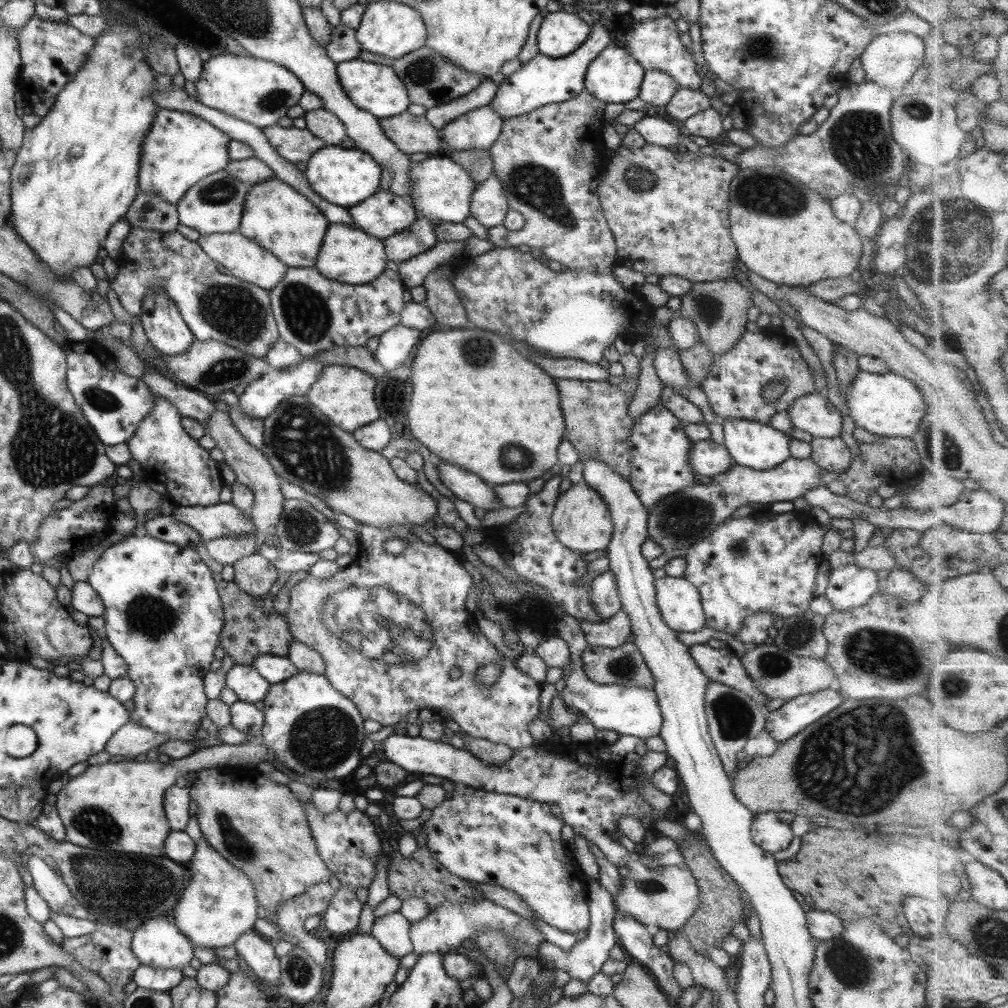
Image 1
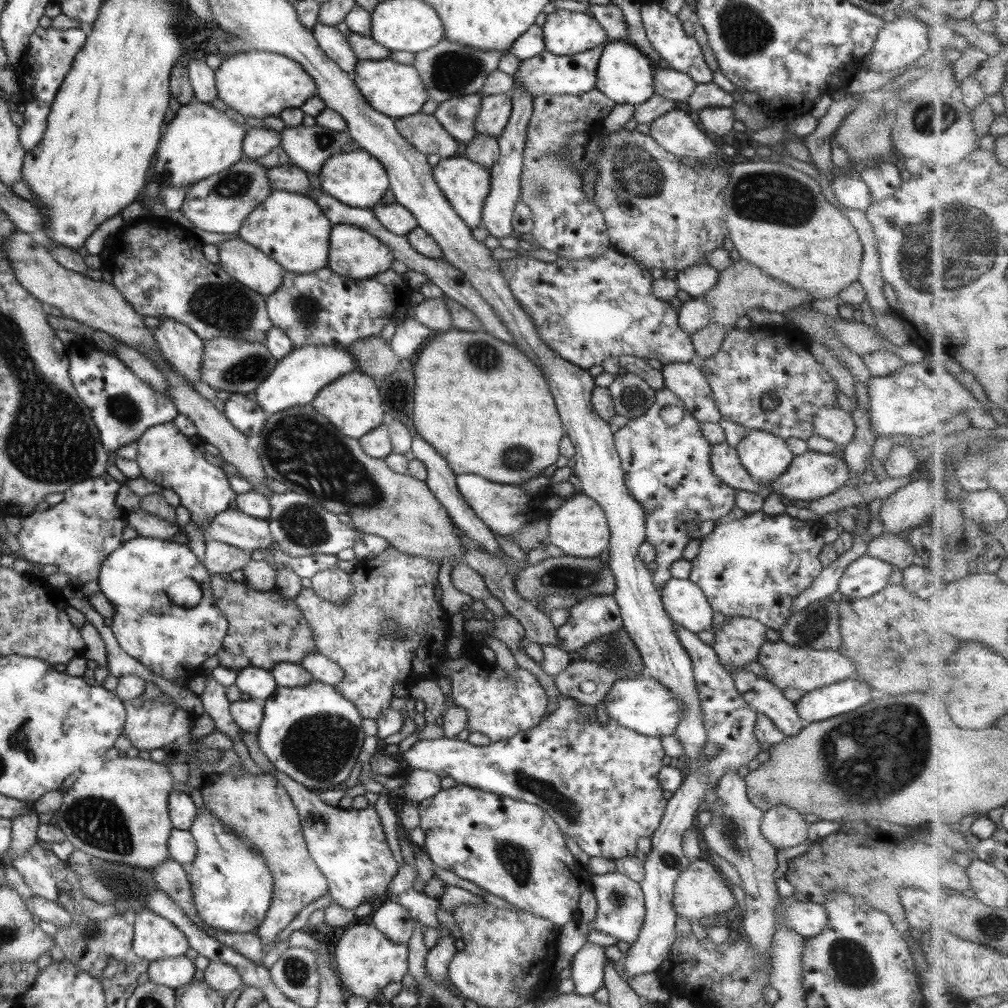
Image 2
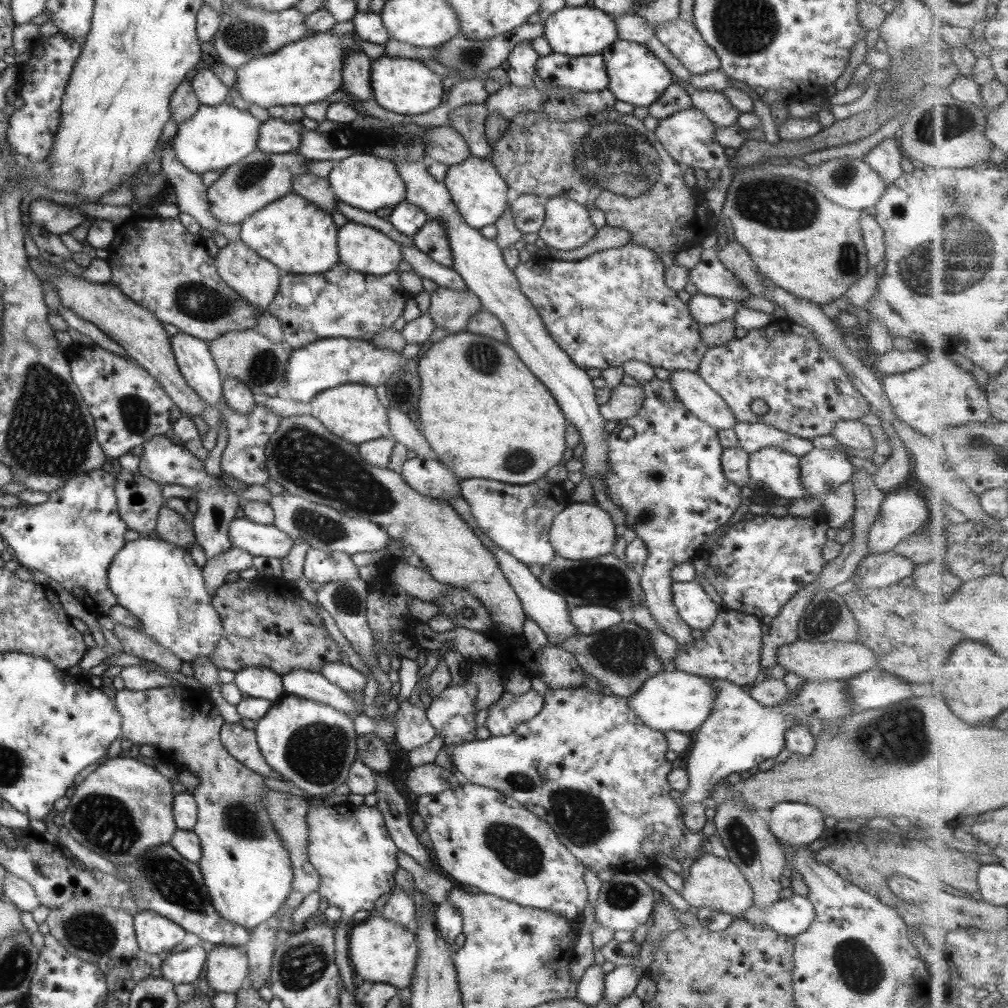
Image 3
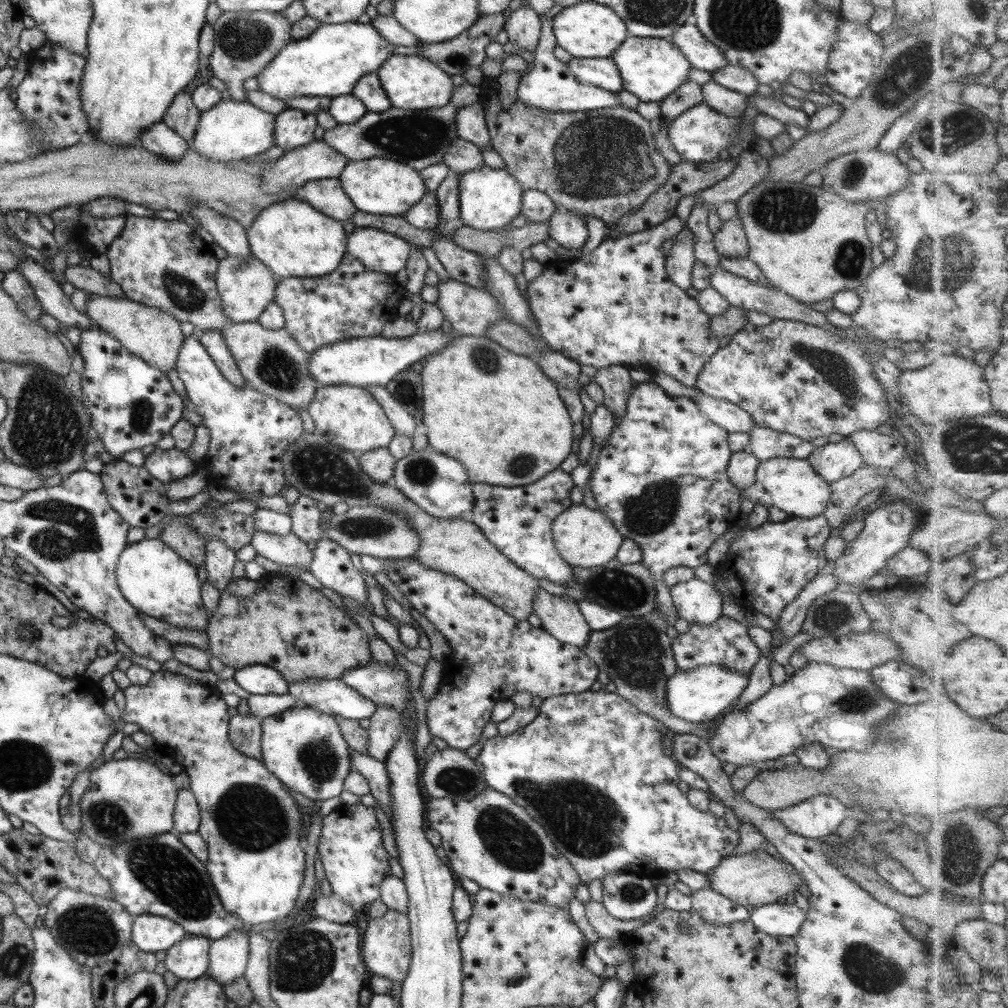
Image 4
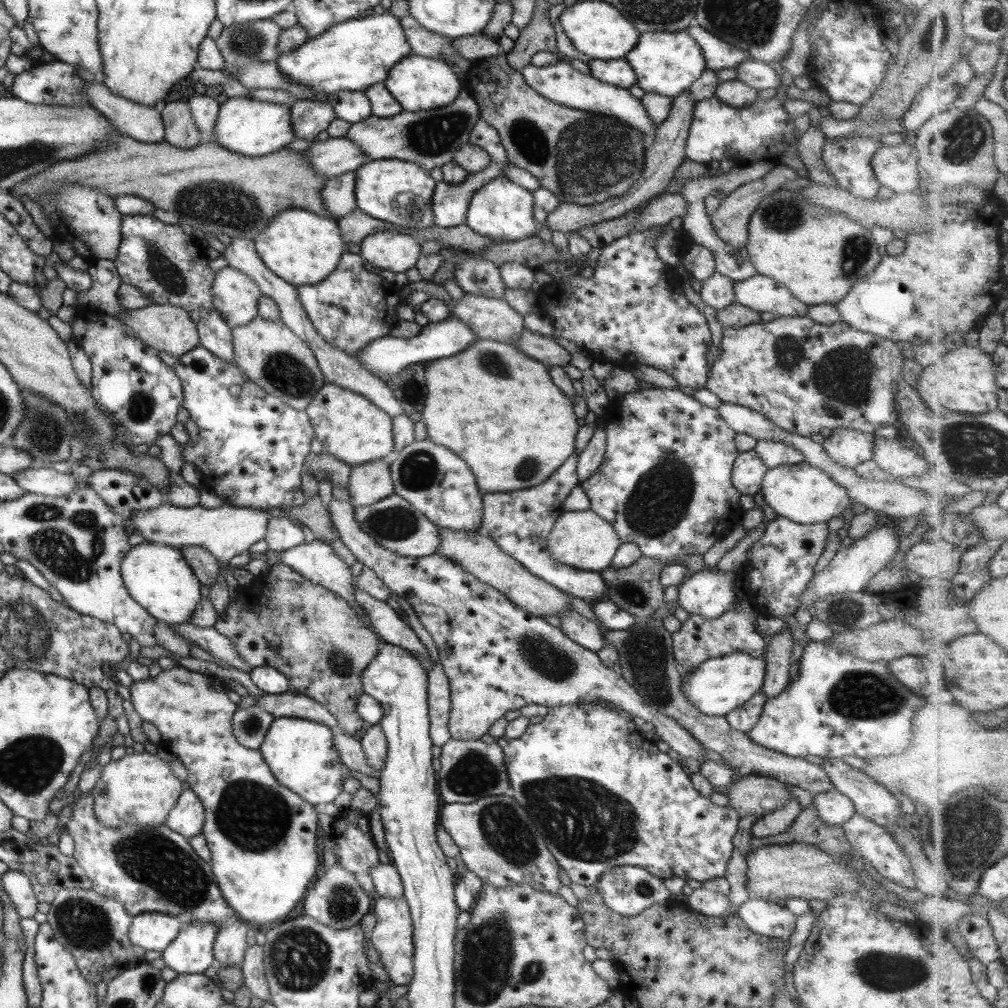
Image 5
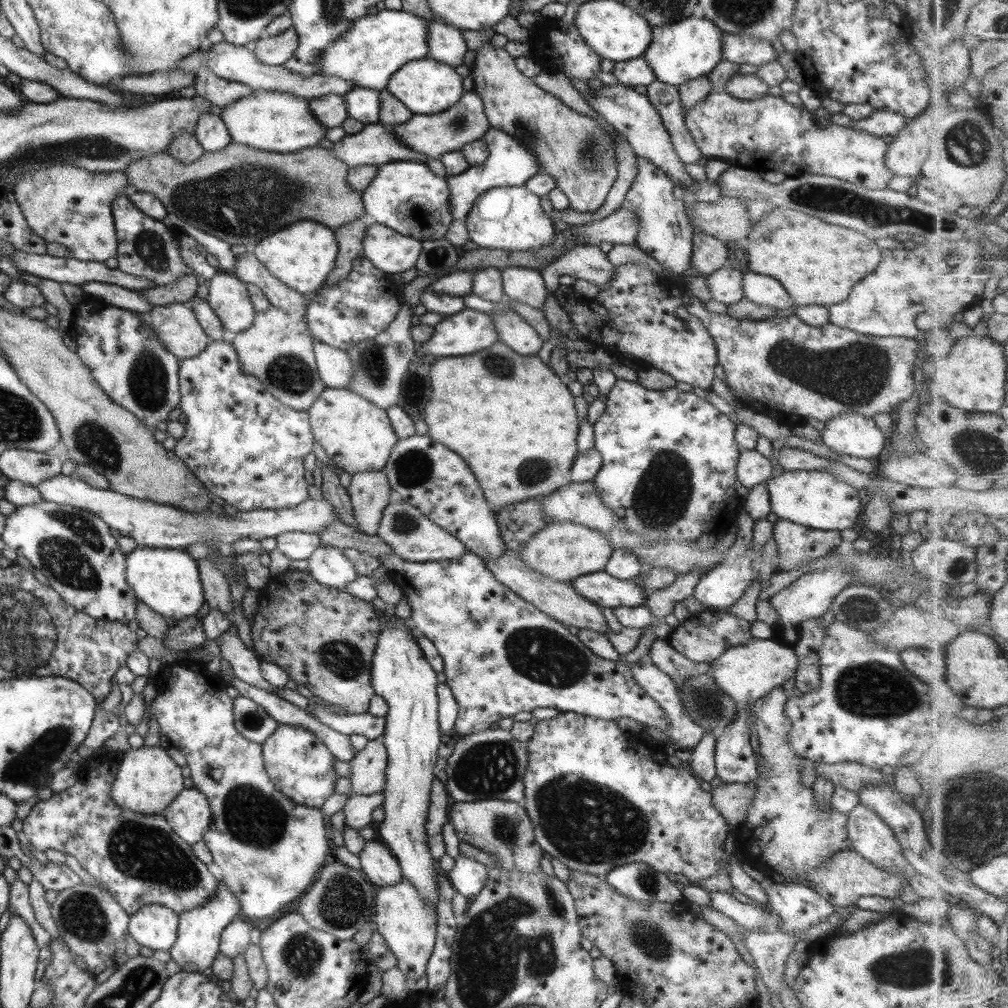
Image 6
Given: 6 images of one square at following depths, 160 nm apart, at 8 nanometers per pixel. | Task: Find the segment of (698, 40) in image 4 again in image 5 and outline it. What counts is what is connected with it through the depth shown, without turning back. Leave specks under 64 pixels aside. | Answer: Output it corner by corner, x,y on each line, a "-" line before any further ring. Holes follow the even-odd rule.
695,18
689,23
686,31
700,48
705,70
715,72
727,68
735,69
748,58
744,50
733,48
727,41
723,41
705,28
701,28

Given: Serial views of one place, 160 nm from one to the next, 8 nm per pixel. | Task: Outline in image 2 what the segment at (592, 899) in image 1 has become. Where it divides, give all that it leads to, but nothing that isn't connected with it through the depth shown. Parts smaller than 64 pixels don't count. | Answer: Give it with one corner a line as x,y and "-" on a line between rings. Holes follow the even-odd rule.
586,942
572,954
568,966
575,994
592,996
603,986
605,960
604,948
597,943

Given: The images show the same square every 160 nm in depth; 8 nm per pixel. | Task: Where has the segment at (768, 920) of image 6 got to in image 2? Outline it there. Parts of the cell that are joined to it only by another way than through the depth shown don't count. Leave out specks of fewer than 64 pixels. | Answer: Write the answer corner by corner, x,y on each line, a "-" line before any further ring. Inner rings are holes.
793,898
785,899
782,917
790,929
807,938
821,934
827,924
825,909
820,904
795,901

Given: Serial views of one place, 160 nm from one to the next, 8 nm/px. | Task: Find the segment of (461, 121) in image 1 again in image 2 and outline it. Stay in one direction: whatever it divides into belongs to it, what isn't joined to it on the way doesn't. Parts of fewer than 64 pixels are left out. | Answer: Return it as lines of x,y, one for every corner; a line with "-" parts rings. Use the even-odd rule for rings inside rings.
510,93
482,97
480,107
472,127
477,135
495,136
503,132
510,114
512,100

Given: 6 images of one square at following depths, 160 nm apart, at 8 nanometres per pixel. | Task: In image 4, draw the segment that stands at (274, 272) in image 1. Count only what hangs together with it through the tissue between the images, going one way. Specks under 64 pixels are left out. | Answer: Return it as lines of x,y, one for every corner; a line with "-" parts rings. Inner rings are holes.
227,256
217,261
216,290
227,320
233,324
254,322
273,301
277,277
263,262
253,256

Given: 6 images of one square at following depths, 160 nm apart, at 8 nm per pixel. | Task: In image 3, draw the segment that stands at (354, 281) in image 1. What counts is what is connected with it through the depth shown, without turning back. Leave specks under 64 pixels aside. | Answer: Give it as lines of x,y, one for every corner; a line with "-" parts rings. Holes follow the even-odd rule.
346,221
336,230
336,247
338,262
343,262
347,269
362,275
384,276
397,271
397,266
401,262
398,243
377,229
353,221

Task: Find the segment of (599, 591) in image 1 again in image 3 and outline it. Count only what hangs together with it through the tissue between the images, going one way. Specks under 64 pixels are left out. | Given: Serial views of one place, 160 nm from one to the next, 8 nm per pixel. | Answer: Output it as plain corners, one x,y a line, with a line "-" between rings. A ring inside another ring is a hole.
577,605
569,611
569,622
577,634
589,636
601,632
625,618
618,610
601,605

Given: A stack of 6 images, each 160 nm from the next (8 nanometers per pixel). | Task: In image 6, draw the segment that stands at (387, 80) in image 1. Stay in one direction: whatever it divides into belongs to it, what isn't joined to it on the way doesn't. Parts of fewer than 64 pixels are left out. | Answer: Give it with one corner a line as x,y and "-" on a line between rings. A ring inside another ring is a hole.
419,58
407,61
399,67
389,78
386,84
390,92
412,114
432,115
441,112
455,104
463,91
461,77
454,71
454,67
447,66
435,60

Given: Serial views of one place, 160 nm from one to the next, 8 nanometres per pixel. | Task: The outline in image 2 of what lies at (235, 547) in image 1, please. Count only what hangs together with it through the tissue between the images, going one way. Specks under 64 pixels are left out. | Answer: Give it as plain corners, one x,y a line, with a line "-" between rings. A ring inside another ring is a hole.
205,541
204,560
202,565
210,575
227,574
239,570
247,560
250,552
233,548
218,541

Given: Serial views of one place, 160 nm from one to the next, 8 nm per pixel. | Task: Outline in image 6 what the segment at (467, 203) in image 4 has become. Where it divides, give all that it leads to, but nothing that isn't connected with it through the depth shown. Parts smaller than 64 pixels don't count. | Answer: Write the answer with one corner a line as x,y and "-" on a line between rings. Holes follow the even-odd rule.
524,185
489,188
489,190
480,194
471,205
471,210
467,213
465,226
468,232
469,246
507,249
510,251
530,251
539,248
547,241
550,241
557,232
553,228
549,216
539,207
539,196
529,192

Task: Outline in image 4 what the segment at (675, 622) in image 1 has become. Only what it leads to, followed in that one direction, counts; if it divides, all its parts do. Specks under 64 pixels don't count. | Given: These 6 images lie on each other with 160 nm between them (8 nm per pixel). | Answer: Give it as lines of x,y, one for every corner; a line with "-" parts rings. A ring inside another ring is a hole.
693,577
669,587
678,618
689,624
711,624
721,616
721,597
715,589

